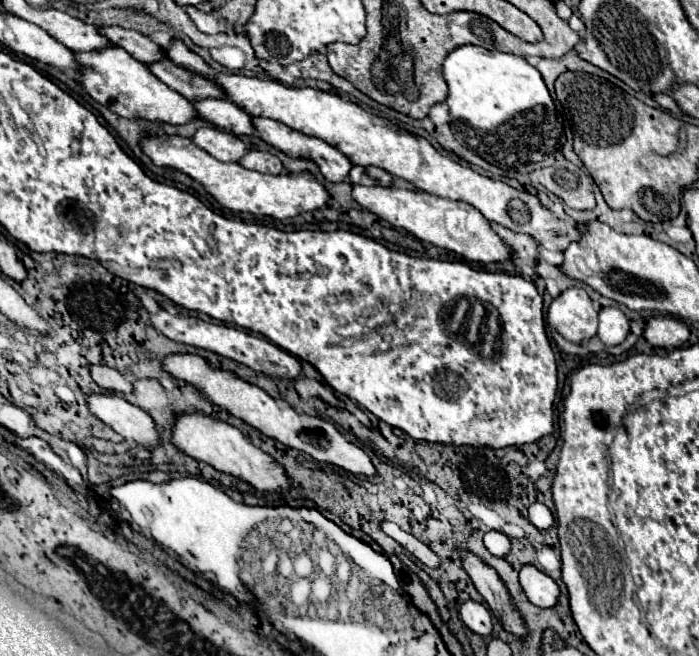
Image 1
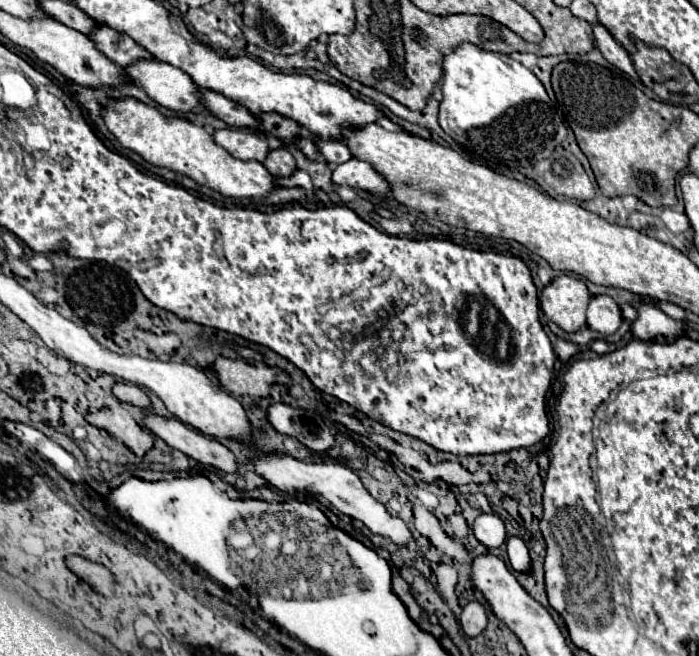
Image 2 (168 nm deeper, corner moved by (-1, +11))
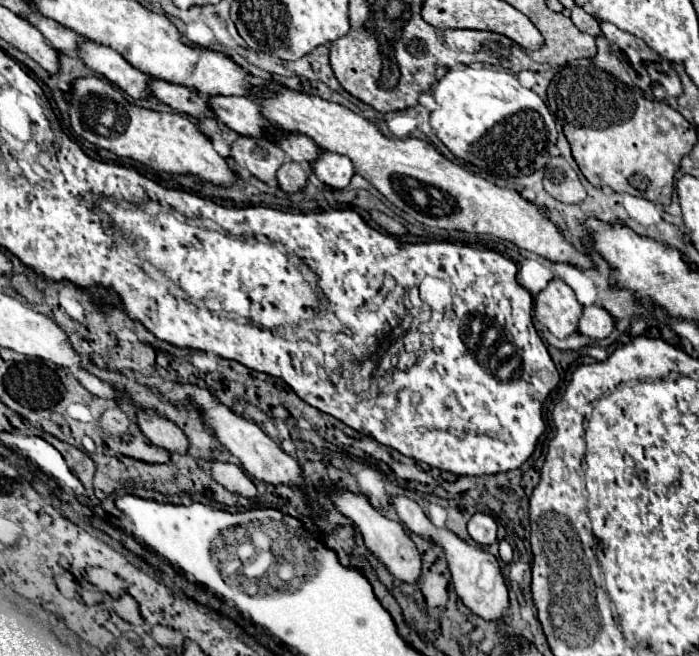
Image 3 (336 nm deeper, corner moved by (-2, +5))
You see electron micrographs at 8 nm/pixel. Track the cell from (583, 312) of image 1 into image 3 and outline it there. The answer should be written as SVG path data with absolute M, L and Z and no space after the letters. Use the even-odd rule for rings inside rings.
M553 279L535 299L535 317L539 323L543 323L555 337L565 339L577 331L577 323L581 319L583 305L577 301L575 291L561 279Z

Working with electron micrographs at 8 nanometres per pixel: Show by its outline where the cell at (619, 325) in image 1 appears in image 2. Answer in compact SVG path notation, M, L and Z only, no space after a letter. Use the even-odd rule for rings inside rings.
M600 295L600 297L592 297L590 305L588 305L588 327L602 333L602 335L610 335L614 333L620 323L622 323L622 313L620 307L616 305L616 301L608 295Z

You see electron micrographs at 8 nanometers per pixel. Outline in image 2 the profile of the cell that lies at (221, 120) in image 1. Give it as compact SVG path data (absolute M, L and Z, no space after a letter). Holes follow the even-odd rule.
M136 59L122 69L124 75L134 85L140 85L154 103L172 111L198 109L200 113L206 113L200 105L200 89L192 85L180 69L156 59Z

